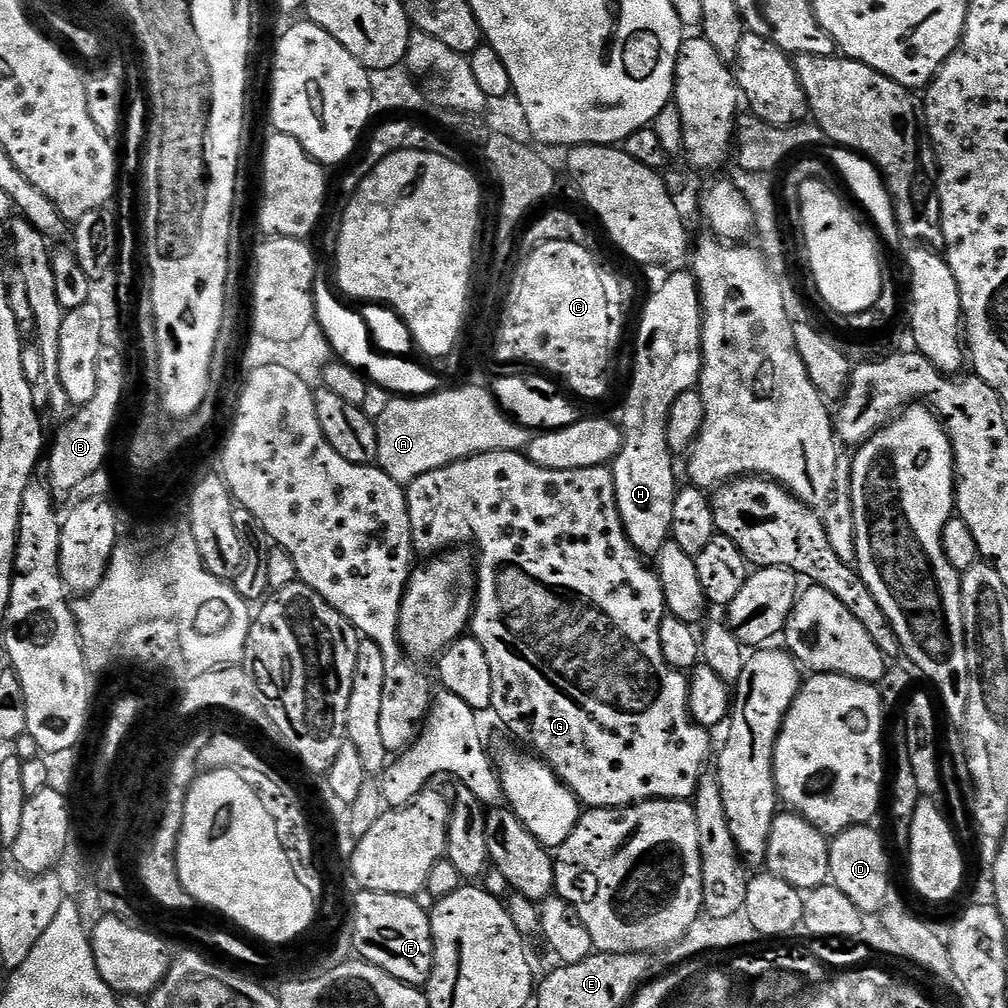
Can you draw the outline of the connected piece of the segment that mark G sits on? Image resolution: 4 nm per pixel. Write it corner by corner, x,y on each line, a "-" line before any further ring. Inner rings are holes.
488,451
471,456
465,460
459,460
453,464
442,466
438,470
430,470
418,478
414,478
412,484
407,485
406,495
408,497
408,513
410,514
410,530
412,531
412,547
424,555
424,558
431,558
445,550
455,549
457,546
468,546
464,544
474,544
480,554
475,561
476,576
479,581
476,594
476,611
472,613
472,622
470,625
471,635
482,646
486,653
486,662
490,662
490,682
492,683
492,706
491,711
496,712
496,716
517,736
520,740
525,740
529,744
527,747
535,752
535,755
544,763
550,765
556,771
556,777
567,786
567,788
576,795
585,809
590,808
625,808
631,804
641,804
643,800
686,800
691,801
696,795
696,787
700,777
705,775
706,768
704,763
708,760
708,755
712,752
712,740
709,729
703,728
692,719
692,711
688,708
688,686
689,677
680,672
677,668
671,668
662,654
662,638
660,637
660,627
662,618
666,614
664,602
663,586
659,575
650,567
643,564
645,561
638,555
636,548
628,541
628,535
624,529
622,518
618,514
618,502
616,501
616,486
612,477
611,467
592,466
590,468
579,468
578,470
550,470
538,466
523,451

